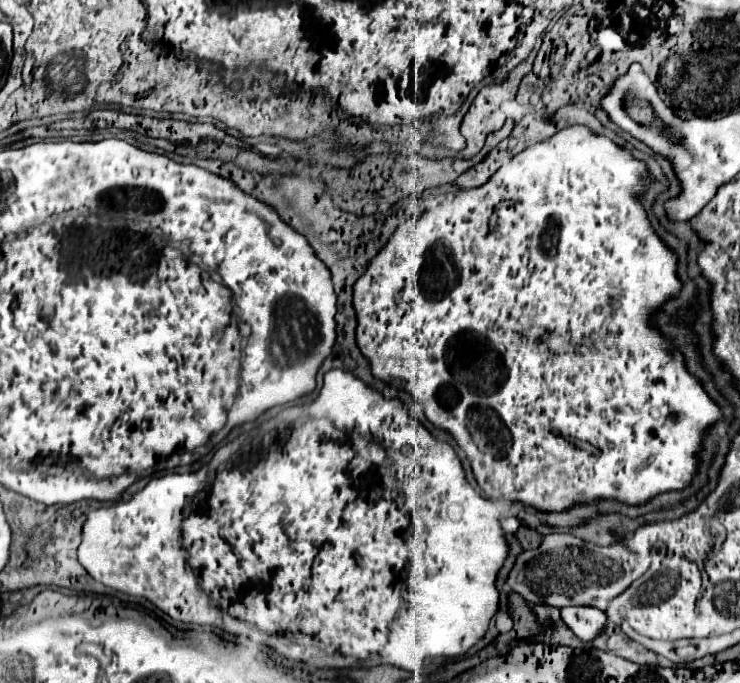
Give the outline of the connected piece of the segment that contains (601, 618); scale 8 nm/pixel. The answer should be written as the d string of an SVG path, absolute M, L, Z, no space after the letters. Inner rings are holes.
M569 606L561 608L563 624L583 642L591 642L607 628L607 614L593 606Z

